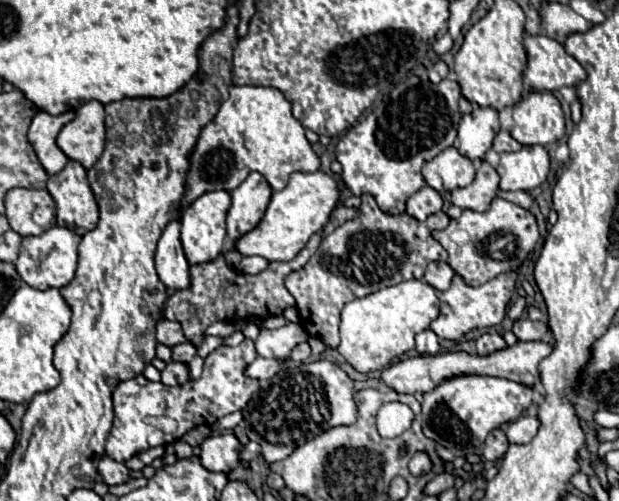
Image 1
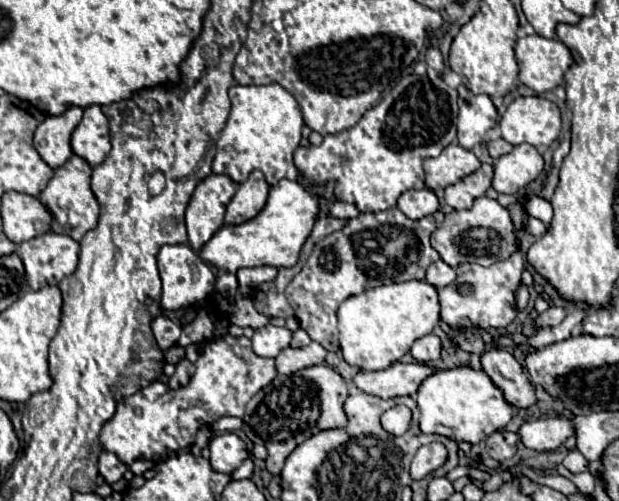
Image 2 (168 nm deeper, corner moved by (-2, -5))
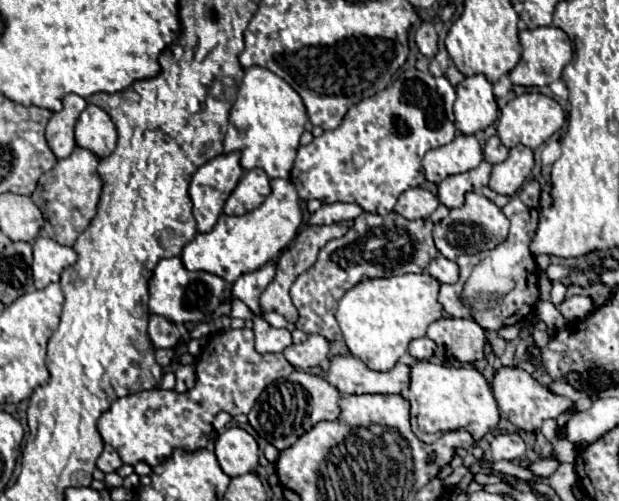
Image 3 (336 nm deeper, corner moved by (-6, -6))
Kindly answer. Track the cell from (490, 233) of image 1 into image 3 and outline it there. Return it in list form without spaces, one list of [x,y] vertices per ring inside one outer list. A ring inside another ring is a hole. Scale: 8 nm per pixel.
[[[468,192],[464,206],[450,210],[444,220],[434,224],[434,244],[448,260],[456,260],[464,254],[476,254],[500,246],[508,238],[508,226],[508,218],[492,200],[480,192]]]

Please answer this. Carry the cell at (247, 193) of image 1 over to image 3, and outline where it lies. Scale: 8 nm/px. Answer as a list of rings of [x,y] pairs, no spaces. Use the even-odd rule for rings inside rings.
[[[262,168],[248,170],[240,178],[236,190],[226,200],[224,214],[242,216],[246,212],[252,212],[266,200],[268,194],[270,194],[270,178],[266,176],[266,172]]]

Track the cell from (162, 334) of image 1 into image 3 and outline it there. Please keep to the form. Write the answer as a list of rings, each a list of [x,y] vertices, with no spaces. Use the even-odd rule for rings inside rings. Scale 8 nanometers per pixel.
[[[152,314],[150,324],[148,324],[148,336],[156,348],[172,348],[180,342],[182,332],[176,324],[166,320],[164,316]]]

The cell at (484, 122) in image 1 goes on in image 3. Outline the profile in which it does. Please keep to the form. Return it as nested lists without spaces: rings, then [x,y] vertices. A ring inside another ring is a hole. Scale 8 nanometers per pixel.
[[[476,74],[464,78],[464,82],[456,86],[456,94],[456,128],[462,134],[476,134],[478,130],[486,130],[490,124],[496,122],[498,106],[492,94],[492,84],[486,80],[486,76]]]

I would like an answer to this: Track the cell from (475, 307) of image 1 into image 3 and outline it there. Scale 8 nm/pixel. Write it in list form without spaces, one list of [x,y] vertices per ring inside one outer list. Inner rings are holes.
[[[528,180],[518,194],[514,194],[510,198],[510,202],[502,208],[504,214],[508,214],[508,220],[510,220],[510,234],[508,234],[508,240],[504,244],[500,244],[496,250],[488,250],[488,252],[480,252],[478,256],[462,256],[458,258],[458,266],[460,266],[460,280],[458,284],[454,286],[442,286],[440,288],[440,304],[444,306],[444,310],[452,316],[452,318],[472,318],[476,320],[482,328],[488,328],[488,330],[500,330],[502,326],[510,326],[510,324],[516,324],[520,320],[524,320],[536,300],[538,300],[538,278],[536,278],[536,264],[534,264],[534,258],[530,254],[530,240],[534,236],[534,230],[538,226],[538,212],[540,212],[540,184],[536,180]],[[484,258],[490,258],[492,260],[492,266],[496,268],[496,272],[504,272],[506,276],[512,276],[512,280],[516,280],[516,288],[512,292],[508,292],[508,296],[504,296],[504,300],[496,306],[496,308],[488,308],[488,312],[472,312],[472,308],[462,308],[462,300],[460,300],[460,292],[464,288],[464,280],[468,280],[468,272],[472,272],[472,268],[484,260]]]

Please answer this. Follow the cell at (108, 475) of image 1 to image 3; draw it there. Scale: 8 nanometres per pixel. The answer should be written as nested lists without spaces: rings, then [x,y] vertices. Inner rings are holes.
[[[104,446],[104,452],[98,458],[98,468],[108,474],[108,472],[116,472],[120,466],[122,466],[122,460],[116,454],[116,450],[112,446]]]

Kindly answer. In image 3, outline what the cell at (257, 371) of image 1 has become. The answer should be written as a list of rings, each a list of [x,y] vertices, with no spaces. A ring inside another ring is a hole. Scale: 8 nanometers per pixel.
[[[310,334],[306,342],[292,344],[284,350],[286,360],[298,370],[318,370],[330,354],[330,342],[320,334]]]

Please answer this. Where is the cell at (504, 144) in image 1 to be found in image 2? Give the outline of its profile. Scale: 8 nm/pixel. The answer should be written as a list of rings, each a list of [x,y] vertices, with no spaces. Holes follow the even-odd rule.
[[[498,137],[498,139],[494,139],[494,141],[488,143],[488,153],[490,153],[492,159],[498,159],[498,157],[510,153],[510,151],[512,151],[512,145],[508,141],[504,141],[502,137]]]

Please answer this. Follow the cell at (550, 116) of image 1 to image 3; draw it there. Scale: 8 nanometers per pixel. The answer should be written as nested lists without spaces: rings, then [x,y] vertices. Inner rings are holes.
[[[526,92],[514,100],[510,100],[502,110],[500,110],[500,118],[498,118],[498,136],[502,140],[504,146],[514,148],[516,144],[524,144],[528,148],[538,148],[540,144],[544,144],[554,132],[558,132],[564,126],[564,112],[560,108],[560,104],[540,92]]]

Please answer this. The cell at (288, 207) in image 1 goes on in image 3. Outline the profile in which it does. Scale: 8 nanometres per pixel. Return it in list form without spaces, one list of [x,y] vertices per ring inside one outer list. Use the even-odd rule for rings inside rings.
[[[270,180],[272,192],[264,204],[244,216],[226,216],[222,214],[208,234],[196,234],[180,254],[188,270],[204,270],[224,278],[228,284],[236,282],[242,274],[254,272],[264,264],[276,260],[296,238],[302,224],[302,208],[296,186],[290,180]]]

